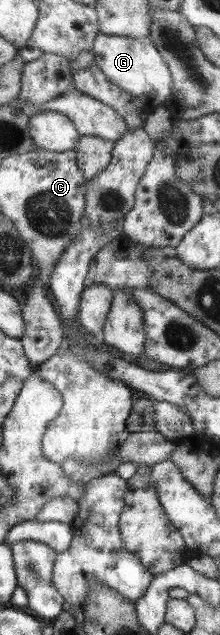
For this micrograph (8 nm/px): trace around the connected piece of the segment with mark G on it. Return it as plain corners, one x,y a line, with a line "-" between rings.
99,32
91,50
94,51
93,63
116,87
143,99
151,109
164,105
171,97
173,88
171,71
150,37
132,39

